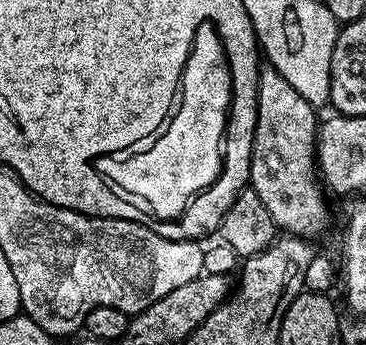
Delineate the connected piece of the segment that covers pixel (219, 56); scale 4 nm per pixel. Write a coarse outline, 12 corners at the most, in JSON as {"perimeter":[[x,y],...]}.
{"perimeter":[[198,18],[169,112],[86,158],[135,220],[179,218],[222,170],[232,91]]}

